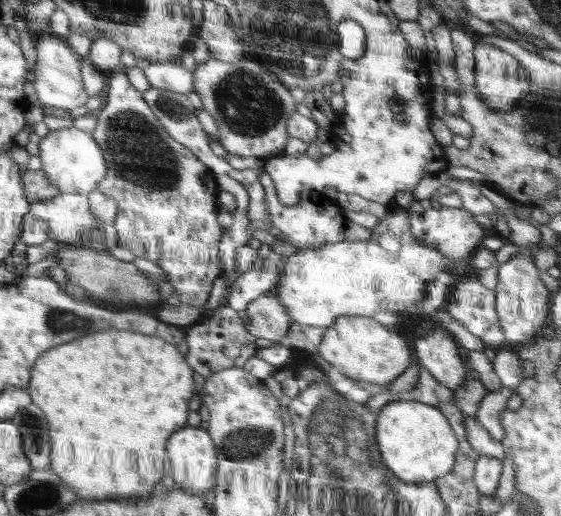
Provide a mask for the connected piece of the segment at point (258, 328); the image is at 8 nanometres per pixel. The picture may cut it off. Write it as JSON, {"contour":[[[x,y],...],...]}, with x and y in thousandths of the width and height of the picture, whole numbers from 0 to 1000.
{"contour":[[[487,564],[447,583],[437,607],[437,640],[456,657],[476,657],[488,665],[497,665],[504,653],[512,653],[515,634],[522,626]]]}

